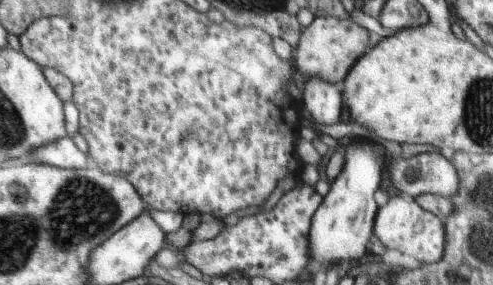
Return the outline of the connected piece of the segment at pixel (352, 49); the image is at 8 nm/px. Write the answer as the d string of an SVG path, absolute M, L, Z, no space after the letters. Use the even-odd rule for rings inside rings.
M315 17L312 24L303 28L297 44L297 52L292 63L299 73L311 78L321 78L335 84L347 77L349 70L364 56L369 44L369 32L352 20L340 20L334 17Z

